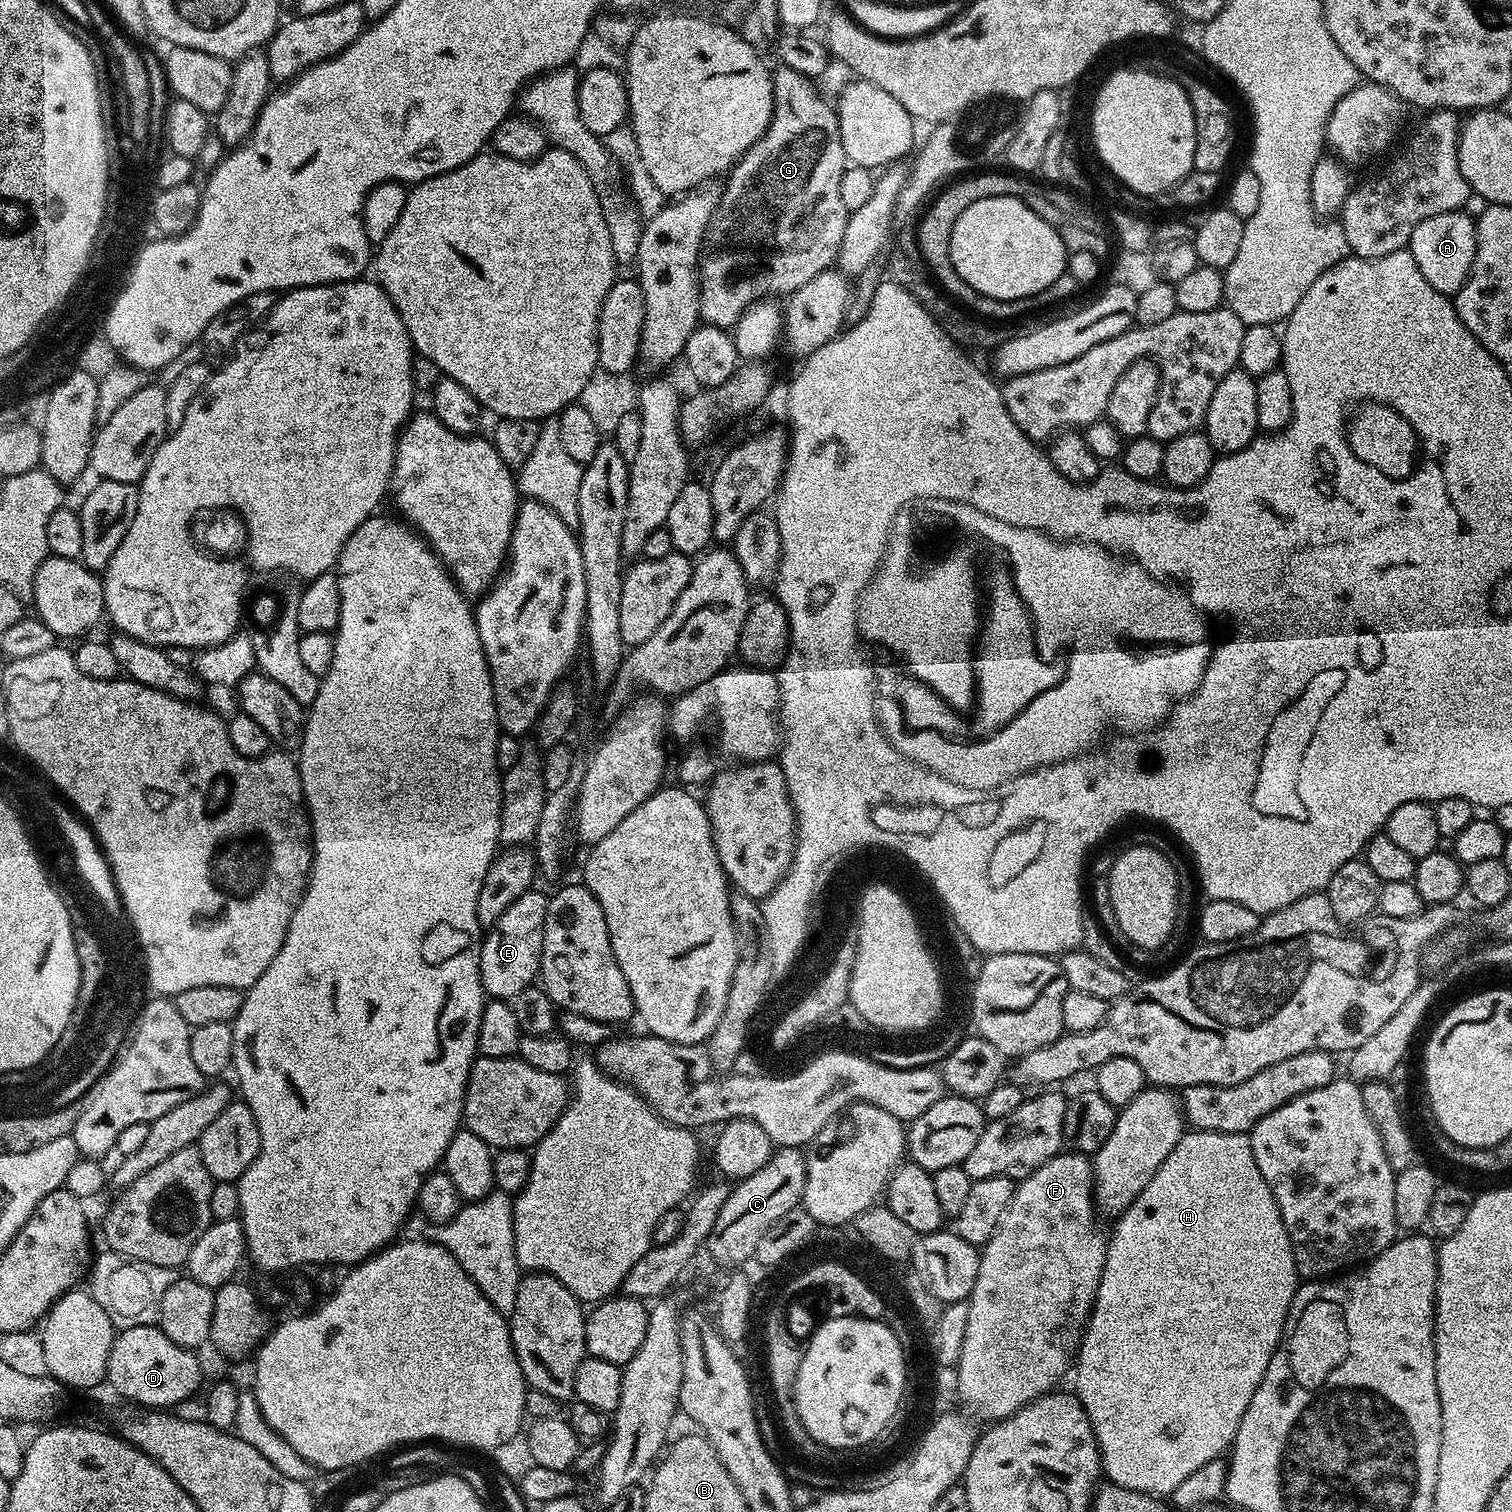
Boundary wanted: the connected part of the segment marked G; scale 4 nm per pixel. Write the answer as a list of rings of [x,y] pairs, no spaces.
[[[780,64],[772,72],[772,120],[768,123],[768,129],[764,132],[764,137],[756,144],[753,144],[739,160],[736,161],[727,177],[728,185],[723,185],[720,194],[720,204],[716,211],[712,213],[712,221],[708,223],[708,229],[704,232],[704,243],[700,254],[698,265],[698,275],[700,277],[700,319],[705,324],[712,324],[715,328],[725,330],[735,329],[740,316],[748,309],[748,305],[755,304],[761,298],[769,295],[771,288],[776,288],[780,280],[772,272],[788,272],[789,293],[797,292],[814,274],[823,272],[825,268],[831,268],[836,263],[836,255],[842,246],[842,234],[846,234],[846,222],[848,221],[848,211],[842,202],[840,187],[842,186],[842,174],[846,167],[846,157],[842,146],[842,134],[840,133],[840,123],[836,117],[835,107],[831,103],[820,97],[820,92],[815,88],[813,77],[798,74],[789,64]]]

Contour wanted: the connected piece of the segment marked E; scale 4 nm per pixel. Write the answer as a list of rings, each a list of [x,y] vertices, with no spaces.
[[[533,890],[510,902],[506,914],[487,929],[480,946],[480,977],[485,993],[494,1000],[511,1002],[522,990],[533,987],[540,975],[542,934],[546,922],[548,896]]]

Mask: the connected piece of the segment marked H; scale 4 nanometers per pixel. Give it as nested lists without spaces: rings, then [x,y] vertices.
[[[1185,1131],[1184,1137],[1178,1142],[1178,1146],[1174,1146],[1174,1150],[1170,1150],[1166,1162],[1162,1162],[1162,1166],[1158,1166],[1154,1178],[1150,1178],[1150,1182],[1146,1182],[1146,1190],[1142,1190],[1142,1194],[1138,1194],[1138,1198],[1134,1198],[1132,1205],[1125,1212],[1120,1213],[1115,1224],[1116,1229],[1110,1232],[1108,1236],[1106,1262],[1102,1270],[1102,1278],[1098,1282],[1096,1300],[1092,1304],[1092,1315],[1086,1321],[1082,1339],[1078,1344],[1078,1351],[1074,1356],[1074,1372],[1076,1368],[1076,1388],[1074,1387],[1074,1392],[1075,1395],[1079,1396],[1082,1406],[1086,1410],[1092,1433],[1095,1434],[1096,1443],[1100,1446],[1103,1475],[1111,1483],[1122,1486],[1131,1492],[1144,1492],[1147,1496],[1168,1498],[1171,1497],[1175,1488],[1182,1486],[1182,1482],[1186,1482],[1186,1478],[1190,1478],[1190,1474],[1194,1474],[1194,1470],[1198,1470],[1200,1466],[1206,1466],[1206,1462],[1221,1459],[1231,1449],[1232,1440],[1236,1436],[1242,1414],[1246,1414],[1246,1406],[1250,1406],[1250,1398],[1254,1398],[1254,1390],[1258,1390],[1258,1382],[1262,1382],[1262,1374],[1266,1374],[1266,1366],[1270,1366],[1270,1358],[1280,1344],[1280,1336],[1284,1332],[1284,1323],[1288,1317],[1288,1307],[1292,1305],[1292,1297],[1295,1296],[1298,1287],[1296,1257],[1292,1255],[1292,1243],[1286,1234],[1284,1223],[1280,1221],[1278,1202],[1274,1202],[1274,1194],[1270,1194],[1270,1186],[1266,1186],[1266,1178],[1262,1178],[1262,1170],[1258,1170],[1258,1162],[1254,1162],[1254,1150],[1250,1146],[1247,1135],[1242,1132]]]

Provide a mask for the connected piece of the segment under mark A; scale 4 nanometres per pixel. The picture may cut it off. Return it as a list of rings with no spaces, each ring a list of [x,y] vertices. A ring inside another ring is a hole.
[[[1463,210],[1434,214],[1434,218],[1426,218],[1426,222],[1418,222],[1418,226],[1414,226],[1408,248],[1414,262],[1418,262],[1418,270],[1422,270],[1422,278],[1426,278],[1426,282],[1430,282],[1430,286],[1444,296],[1455,297],[1456,292],[1462,290],[1474,262],[1475,219]]]

